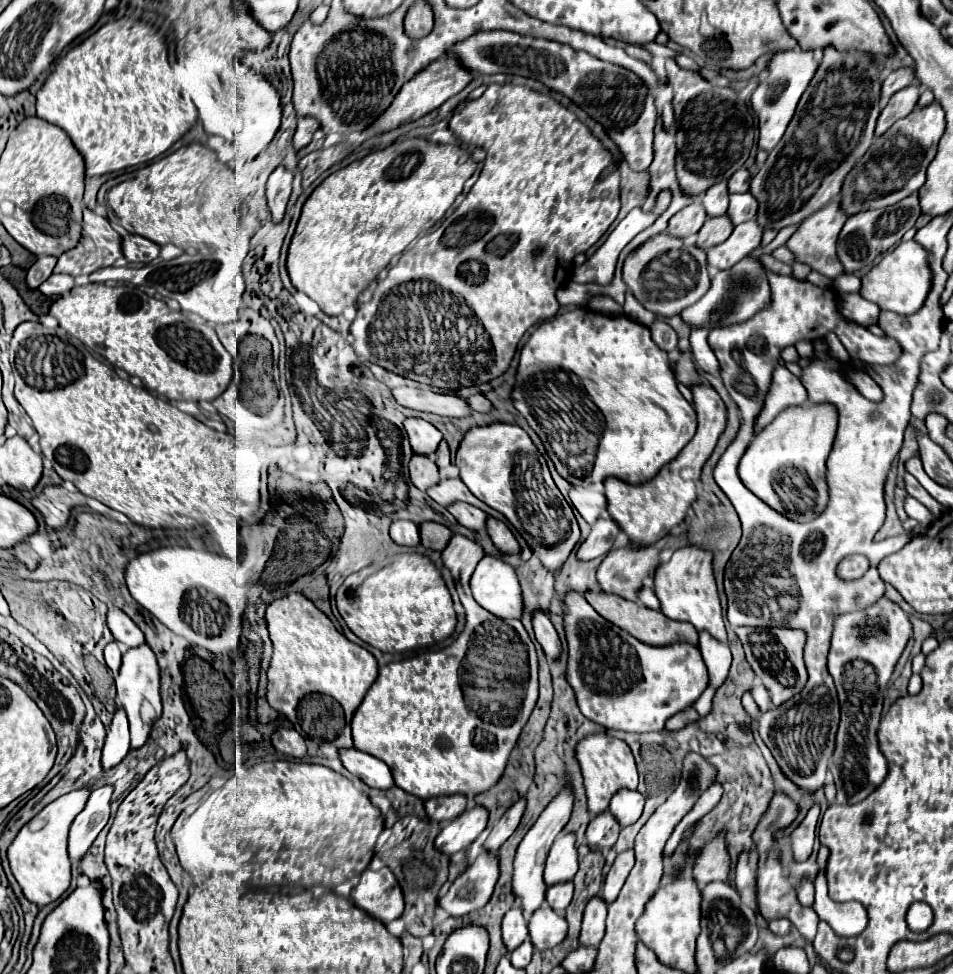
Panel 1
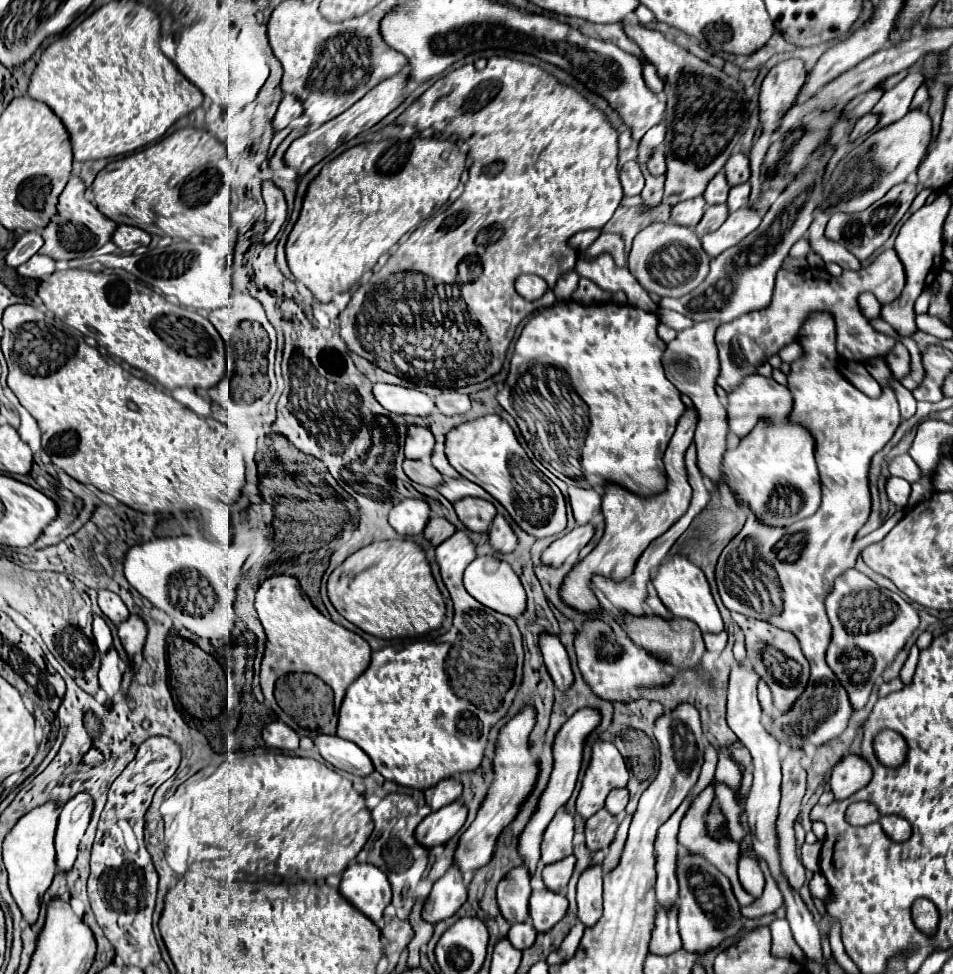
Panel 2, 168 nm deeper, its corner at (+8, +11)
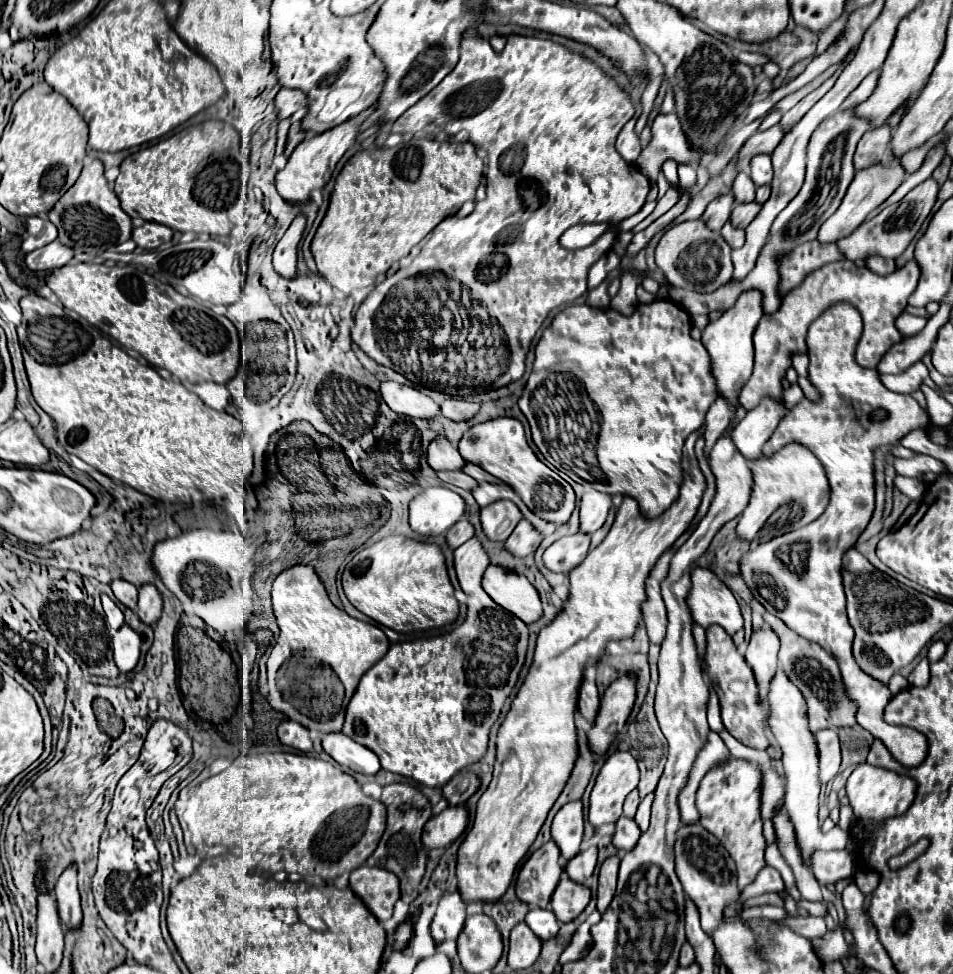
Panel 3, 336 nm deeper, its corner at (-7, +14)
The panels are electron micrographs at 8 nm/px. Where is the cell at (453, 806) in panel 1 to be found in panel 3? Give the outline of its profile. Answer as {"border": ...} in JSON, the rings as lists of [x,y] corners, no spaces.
{"border":[[[459,772],[455,774],[445,786],[443,786],[443,798],[451,804],[465,804],[479,788],[479,778],[471,772]]]}

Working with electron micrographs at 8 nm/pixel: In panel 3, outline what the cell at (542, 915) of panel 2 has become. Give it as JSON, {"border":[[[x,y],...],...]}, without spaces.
{"border":[[[563,872],[561,880],[551,896],[551,910],[555,912],[557,920],[565,924],[565,922],[575,920],[585,910],[589,900],[591,900],[591,890],[581,884],[575,884]]]}

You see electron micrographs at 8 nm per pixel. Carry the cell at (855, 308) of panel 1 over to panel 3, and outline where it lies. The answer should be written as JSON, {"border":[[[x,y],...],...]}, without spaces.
{"border":[[[901,312],[895,320],[895,326],[897,330],[903,334],[903,336],[913,336],[913,334],[919,334],[921,328],[927,324],[925,318],[919,318],[919,316],[911,316],[907,312]]]}

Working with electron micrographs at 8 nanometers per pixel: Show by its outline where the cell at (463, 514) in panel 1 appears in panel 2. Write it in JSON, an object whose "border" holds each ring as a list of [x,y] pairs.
{"border":[[[466,497],[458,503],[454,503],[456,515],[458,519],[476,533],[486,533],[490,529],[492,519],[496,517],[496,507],[490,501],[484,499],[474,499],[474,497]]]}

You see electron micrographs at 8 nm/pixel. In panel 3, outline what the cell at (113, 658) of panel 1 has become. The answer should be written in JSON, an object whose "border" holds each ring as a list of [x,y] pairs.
{"border":[[[101,596],[101,602],[103,602],[103,610],[105,610],[105,623],[107,624],[107,628],[110,634],[114,634],[123,624],[125,624],[125,620],[123,620],[123,612],[119,610],[119,606],[109,598],[109,596]]]}

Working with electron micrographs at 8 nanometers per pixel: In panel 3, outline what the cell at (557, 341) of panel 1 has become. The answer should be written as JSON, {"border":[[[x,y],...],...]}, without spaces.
{"border":[[[657,298],[651,304],[639,304],[631,316],[623,316],[613,308],[601,310],[587,304],[567,306],[545,328],[535,348],[533,374],[529,376],[519,398],[523,414],[527,416],[531,428],[535,428],[535,414],[543,414],[543,410],[533,404],[533,392],[551,374],[569,374],[571,378],[577,378],[601,412],[601,430],[597,438],[597,460],[605,474],[605,486],[601,492],[635,498],[647,518],[655,518],[665,512],[679,496],[679,486],[683,480],[683,442],[691,432],[701,428],[707,408],[717,400],[709,356],[703,344],[689,336],[689,330],[691,316],[665,298]]]}

